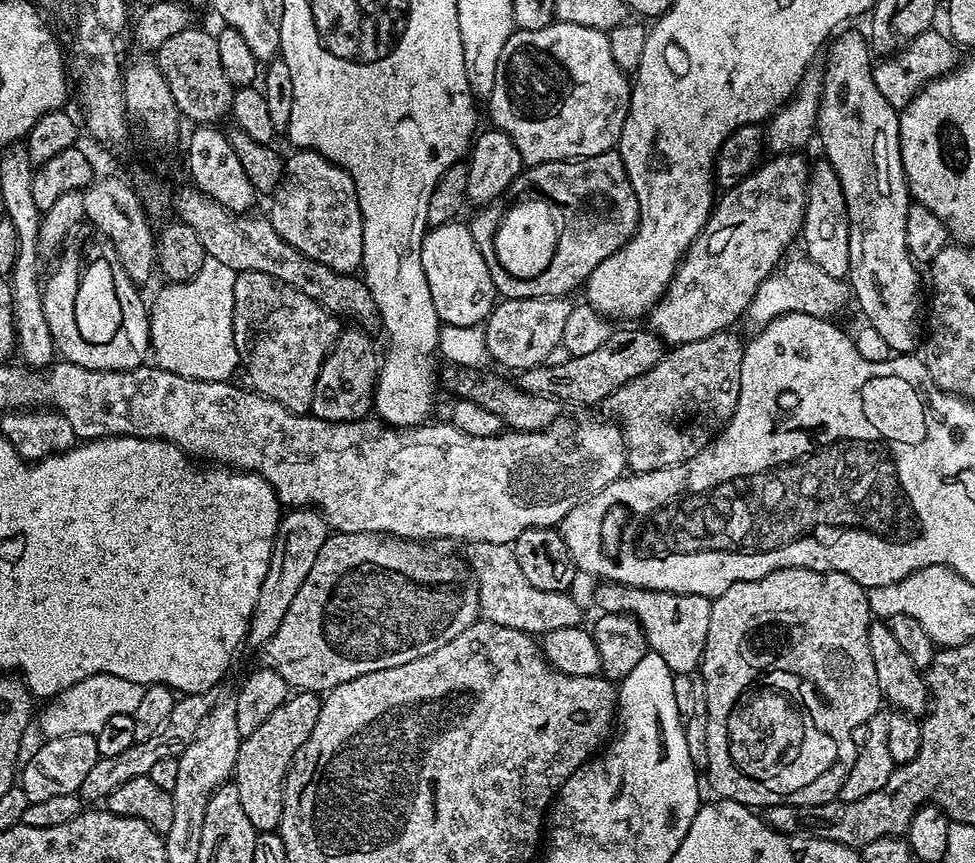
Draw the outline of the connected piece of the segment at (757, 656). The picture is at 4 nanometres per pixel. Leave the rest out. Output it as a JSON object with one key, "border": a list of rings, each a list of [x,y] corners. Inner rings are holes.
{"border":[[[780,568],[777,572],[771,572],[762,577],[761,580],[747,580],[738,582],[730,586],[721,596],[712,600],[712,609],[710,610],[710,630],[706,634],[706,650],[704,659],[701,660],[698,669],[699,675],[704,675],[704,692],[702,698],[708,707],[708,721],[706,722],[706,750],[708,751],[708,767],[706,777],[712,784],[712,789],[717,797],[733,800],[739,804],[744,804],[753,810],[767,810],[773,808],[775,804],[799,804],[807,806],[809,804],[828,804],[831,800],[837,799],[842,790],[842,782],[846,782],[846,774],[856,761],[858,744],[852,741],[852,731],[855,728],[863,729],[868,723],[868,719],[881,711],[882,697],[880,687],[878,686],[878,674],[874,674],[874,657],[870,654],[870,626],[874,622],[874,613],[870,603],[869,593],[854,578],[847,576],[845,572],[823,572],[822,570],[810,570],[809,568]],[[756,692],[774,692],[782,696],[798,714],[800,718],[800,742],[794,750],[794,754],[770,776],[754,776],[746,772],[734,752],[732,760],[726,760],[726,724],[728,724],[728,750],[732,750],[732,716],[736,714],[738,706],[744,702],[744,698],[756,694]]]}

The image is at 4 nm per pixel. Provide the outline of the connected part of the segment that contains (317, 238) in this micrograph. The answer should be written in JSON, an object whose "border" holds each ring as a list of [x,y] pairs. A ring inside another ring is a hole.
{"border":[[[296,150],[291,154],[293,156],[289,155],[284,161],[284,177],[270,196],[270,219],[274,230],[278,230],[294,250],[302,250],[306,258],[314,258],[314,262],[322,262],[322,266],[330,266],[330,270],[335,272],[355,273],[362,265],[362,210],[358,206],[358,190],[350,174],[317,152]]]}

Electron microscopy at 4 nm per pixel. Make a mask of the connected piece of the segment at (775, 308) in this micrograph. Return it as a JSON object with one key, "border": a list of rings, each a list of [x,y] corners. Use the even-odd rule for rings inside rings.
{"border":[[[807,258],[801,260],[785,259],[771,276],[762,282],[759,292],[752,299],[750,317],[756,326],[771,323],[778,316],[784,316],[793,310],[799,310],[811,316],[836,318],[840,308],[850,304],[850,288],[847,283],[824,276],[822,270],[814,266],[814,262]]]}

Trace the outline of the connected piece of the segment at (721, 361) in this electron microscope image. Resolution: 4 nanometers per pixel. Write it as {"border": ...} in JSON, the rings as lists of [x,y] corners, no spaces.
{"border":[[[725,330],[710,334],[698,342],[675,345],[660,361],[640,377],[627,381],[606,401],[606,407],[613,412],[621,431],[624,433],[627,448],[627,467],[633,473],[653,472],[684,464],[694,454],[702,451],[716,439],[721,428],[727,424],[738,406],[740,375],[745,341],[735,336],[735,331]]]}

